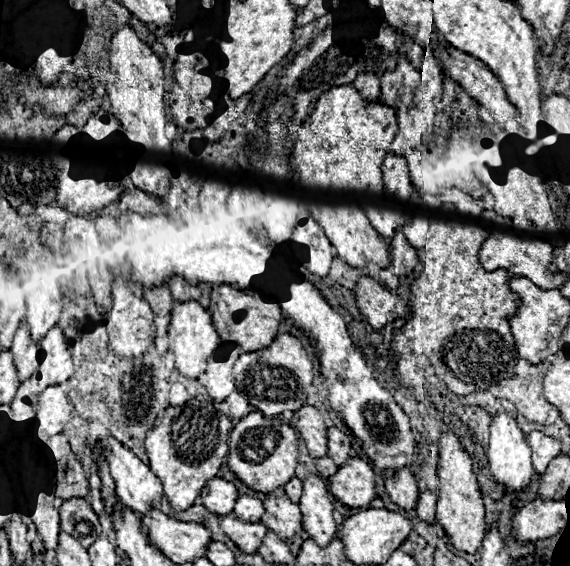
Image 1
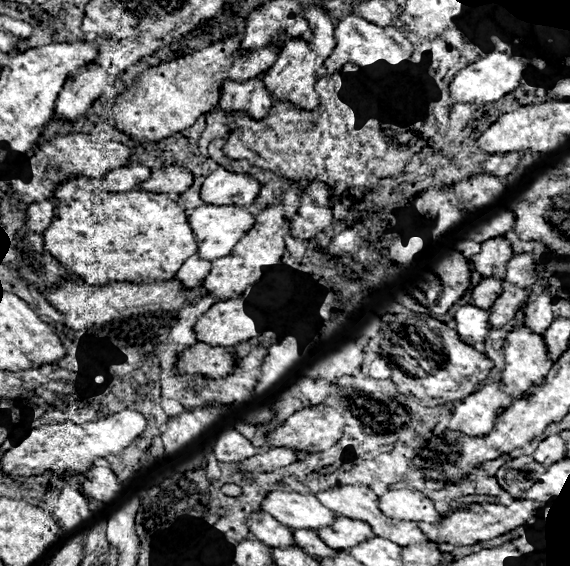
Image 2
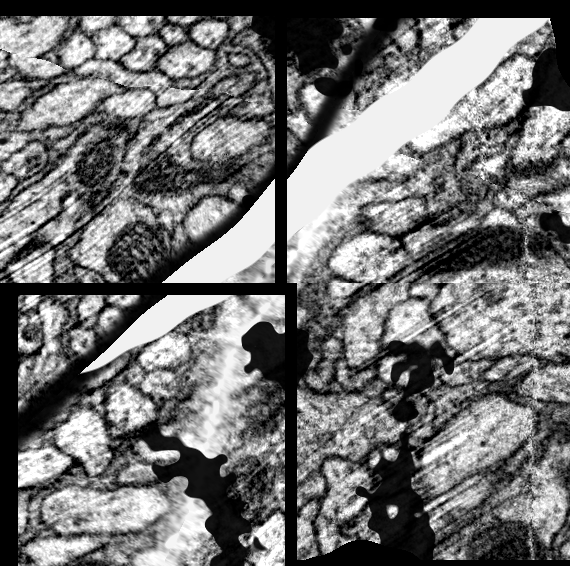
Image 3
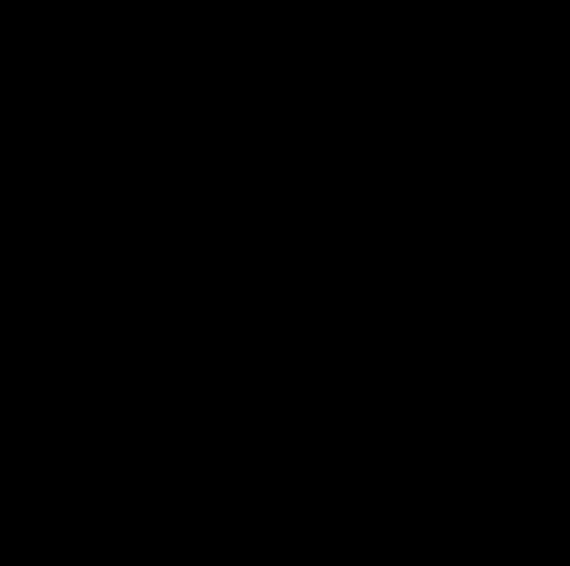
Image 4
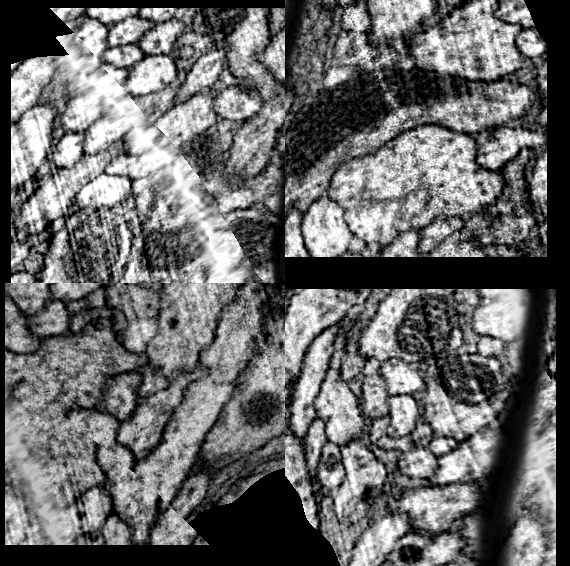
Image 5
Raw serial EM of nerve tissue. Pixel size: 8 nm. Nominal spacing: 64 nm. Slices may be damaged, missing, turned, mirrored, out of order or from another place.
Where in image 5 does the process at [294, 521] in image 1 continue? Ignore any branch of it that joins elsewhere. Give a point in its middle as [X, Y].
[417, 464]

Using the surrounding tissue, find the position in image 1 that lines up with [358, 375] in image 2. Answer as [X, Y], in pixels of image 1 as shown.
[174, 369]

